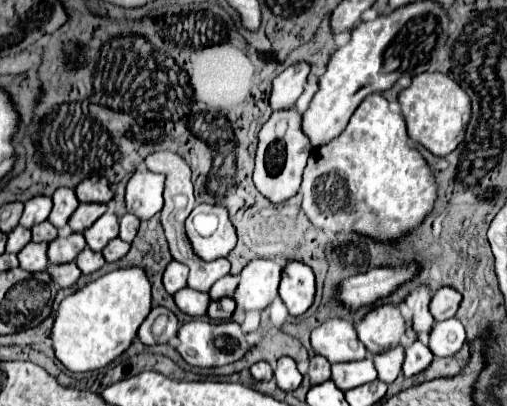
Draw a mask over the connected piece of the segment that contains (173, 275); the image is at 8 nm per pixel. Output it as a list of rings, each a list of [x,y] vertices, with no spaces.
[[[170,261],[164,269],[164,275],[162,275],[162,283],[164,283],[164,289],[174,295],[178,289],[186,287],[186,265],[178,263],[178,261]]]

